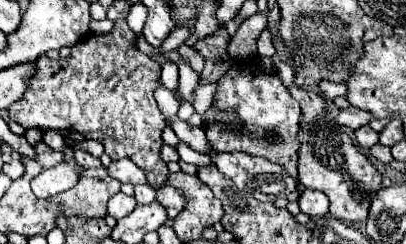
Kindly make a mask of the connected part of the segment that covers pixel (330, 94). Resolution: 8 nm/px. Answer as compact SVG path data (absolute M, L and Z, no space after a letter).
M319 81L317 83L317 91L325 97L325 99L335 99L335 97L339 97L339 95L345 95L345 91L347 91L347 87L343 85L343 83L331 83L331 81Z

